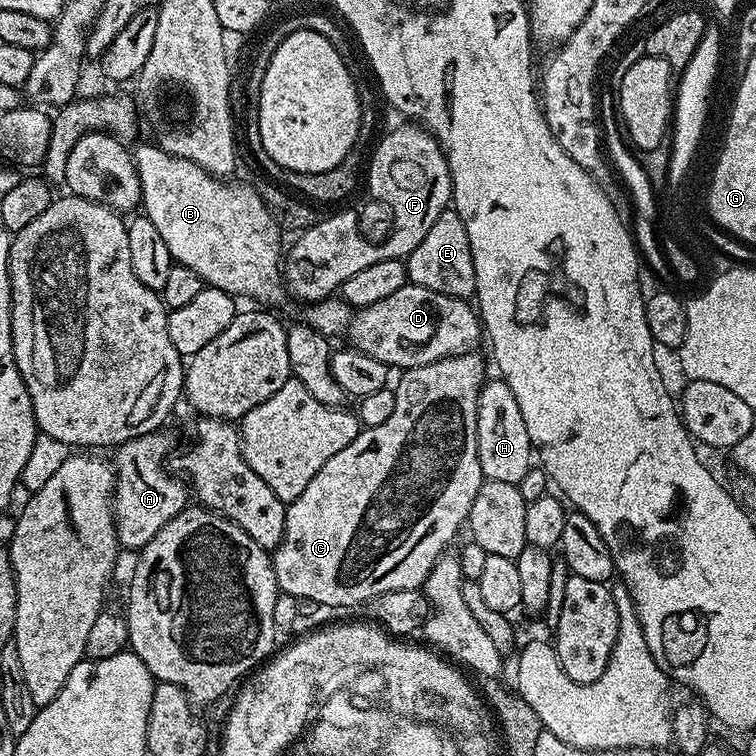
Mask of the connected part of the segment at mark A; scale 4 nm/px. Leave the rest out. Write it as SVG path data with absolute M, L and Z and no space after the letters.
M157 430L127 440L115 449L114 471L116 474L116 491L114 493L114 511L116 514L116 536L121 549L139 550L190 504L190 488L179 475L171 476L164 472L164 455L172 448L172 440L167 431Z

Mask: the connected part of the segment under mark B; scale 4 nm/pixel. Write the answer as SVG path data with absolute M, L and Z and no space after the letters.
M154 142L140 144L136 149L133 147L130 152L130 159L136 169L136 179L140 181L140 198L142 201L143 215L147 216L150 222L154 222L154 227L158 229L158 234L162 234L162 238L166 242L166 250L170 250L170 254L175 263L194 270L194 274L198 274L198 278L202 278L207 287L229 292L234 298L249 296L250 299L257 300L260 303L257 305L260 306L284 304L287 300L290 300L290 293L286 287L286 281L282 271L282 248L280 252L282 229L277 226L275 218L270 214L270 210L265 206L263 198L260 197L260 193L255 187L247 188L244 184L228 184L232 182L219 176L211 176L206 170L202 170L202 166L198 166L186 158L178 158L177 156L166 154Z

